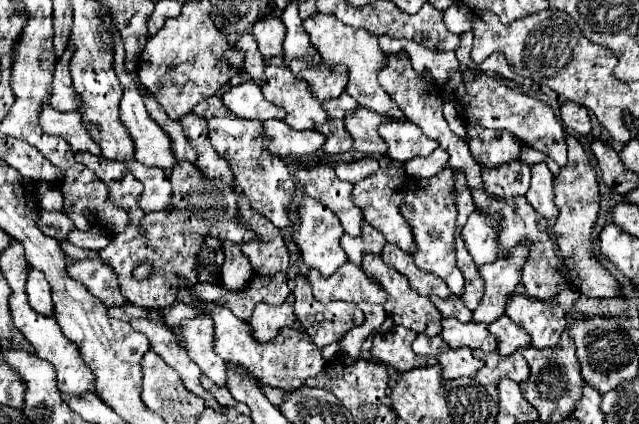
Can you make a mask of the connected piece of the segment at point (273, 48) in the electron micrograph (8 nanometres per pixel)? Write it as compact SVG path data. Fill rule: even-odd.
M268 16L264 20L258 20L258 24L252 28L252 36L258 42L258 48L260 48L266 64L284 66L284 60L282 60L284 24L280 18Z

